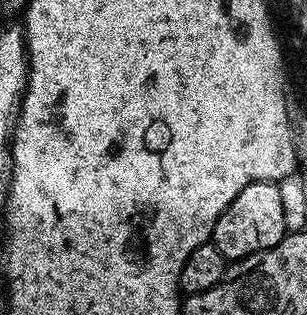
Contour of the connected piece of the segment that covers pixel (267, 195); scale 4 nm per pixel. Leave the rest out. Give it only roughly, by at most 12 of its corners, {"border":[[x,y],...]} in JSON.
{"border":[[249,183],[211,241],[236,261],[286,234],[277,183]]}

